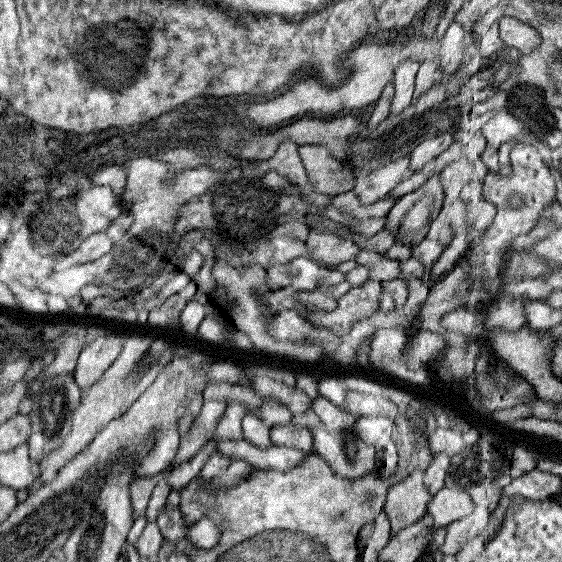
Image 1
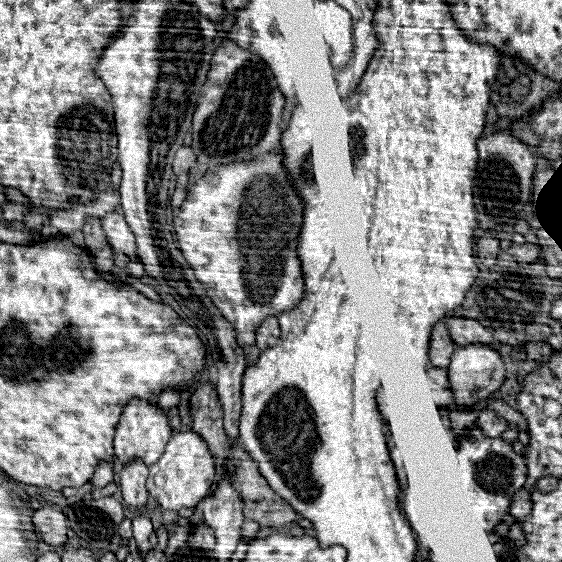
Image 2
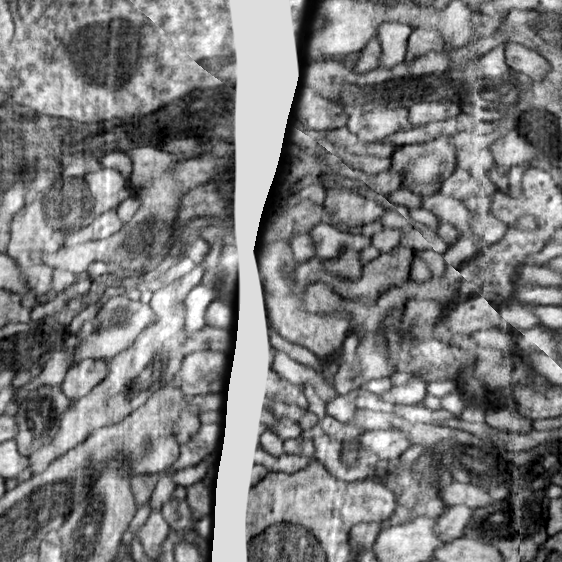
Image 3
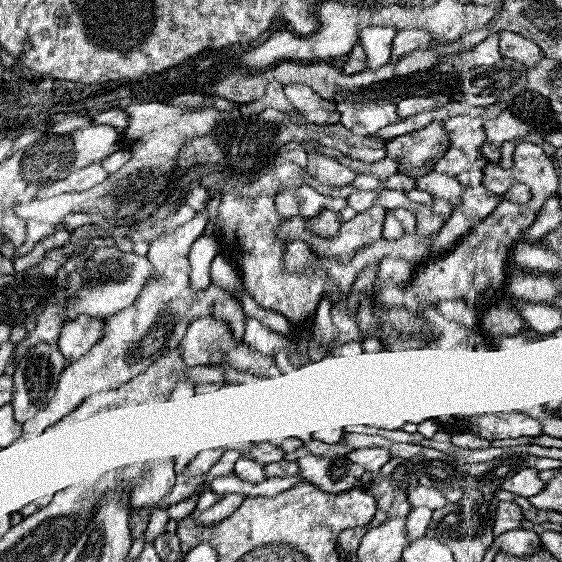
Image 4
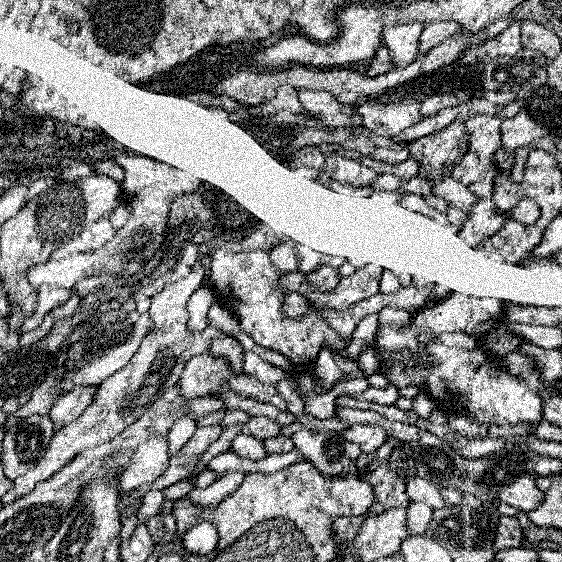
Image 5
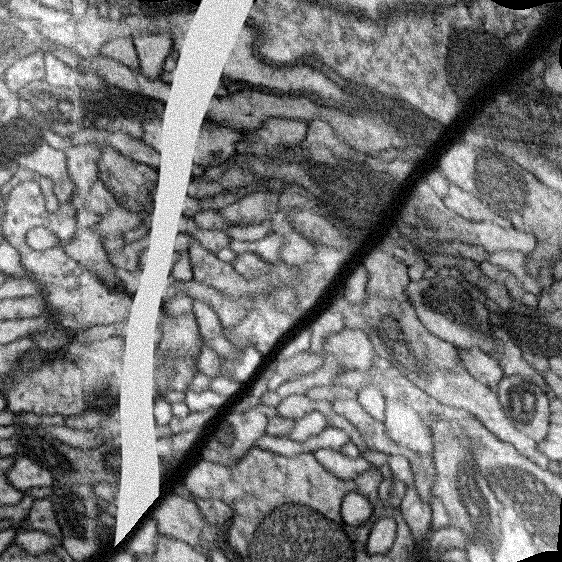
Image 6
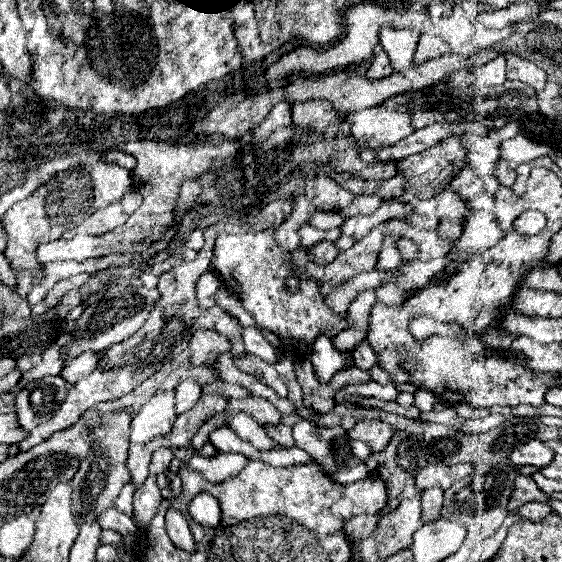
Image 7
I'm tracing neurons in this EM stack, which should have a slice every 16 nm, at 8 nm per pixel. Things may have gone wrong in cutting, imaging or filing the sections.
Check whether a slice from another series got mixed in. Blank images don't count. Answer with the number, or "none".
2

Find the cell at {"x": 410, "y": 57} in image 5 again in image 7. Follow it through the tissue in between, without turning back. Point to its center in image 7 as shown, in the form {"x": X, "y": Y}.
{"x": 400, "y": 44}

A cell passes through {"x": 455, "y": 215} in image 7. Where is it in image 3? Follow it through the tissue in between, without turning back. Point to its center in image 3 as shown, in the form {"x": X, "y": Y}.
{"x": 449, "y": 210}

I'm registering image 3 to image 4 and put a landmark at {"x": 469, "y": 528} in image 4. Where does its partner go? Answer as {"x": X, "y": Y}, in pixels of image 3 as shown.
{"x": 520, "y": 527}

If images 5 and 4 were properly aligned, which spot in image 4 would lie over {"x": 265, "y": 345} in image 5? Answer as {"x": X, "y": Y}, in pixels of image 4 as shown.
{"x": 266, "y": 307}

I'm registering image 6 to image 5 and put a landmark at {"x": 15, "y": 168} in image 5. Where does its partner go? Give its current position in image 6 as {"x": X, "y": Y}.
{"x": 541, "y": 141}

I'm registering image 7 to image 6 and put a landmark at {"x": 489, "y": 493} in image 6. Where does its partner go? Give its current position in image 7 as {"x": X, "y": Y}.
{"x": 79, "y": 474}

